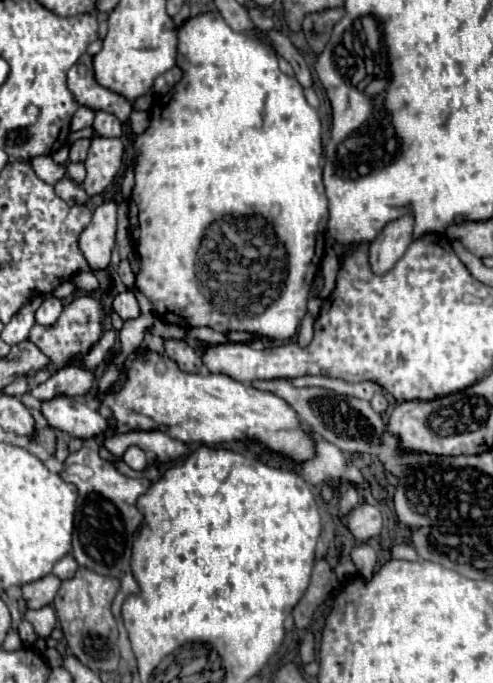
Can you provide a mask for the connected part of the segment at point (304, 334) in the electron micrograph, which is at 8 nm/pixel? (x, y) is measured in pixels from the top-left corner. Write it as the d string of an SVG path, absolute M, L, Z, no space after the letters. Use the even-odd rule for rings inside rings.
M306 312L302 322L300 322L300 330L298 330L298 344L300 346L308 346L310 344L310 340L312 340L312 322L314 322L312 312Z

